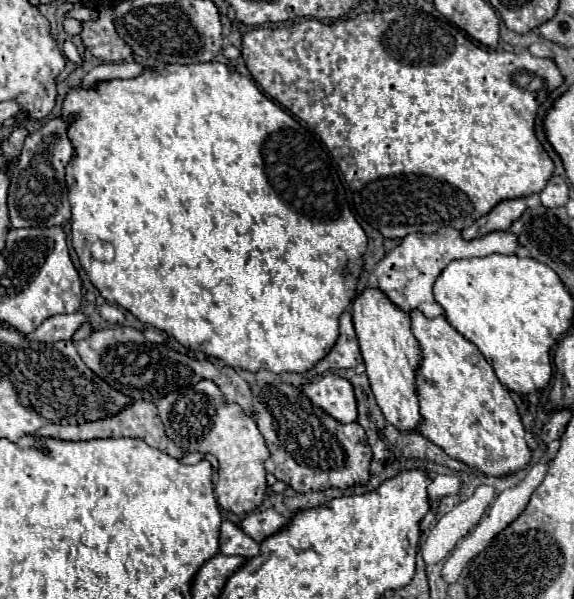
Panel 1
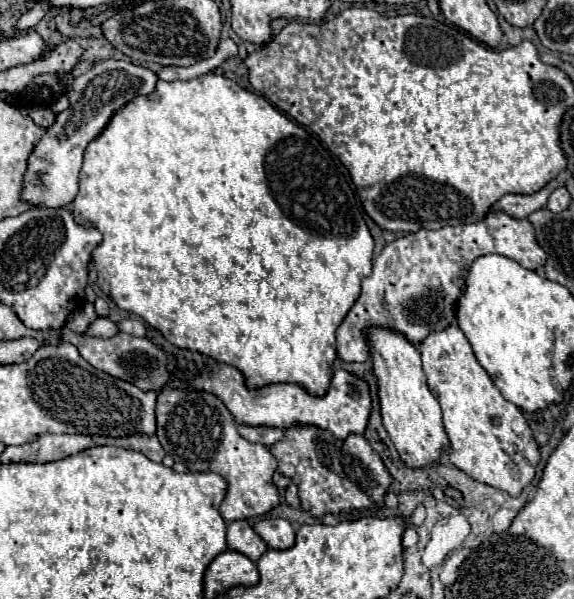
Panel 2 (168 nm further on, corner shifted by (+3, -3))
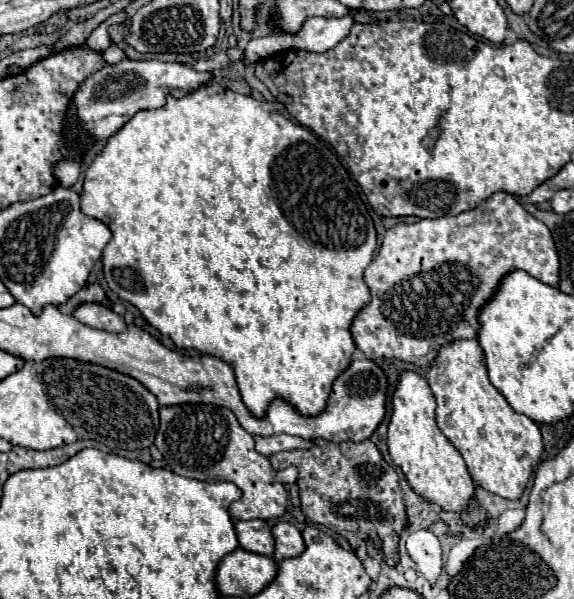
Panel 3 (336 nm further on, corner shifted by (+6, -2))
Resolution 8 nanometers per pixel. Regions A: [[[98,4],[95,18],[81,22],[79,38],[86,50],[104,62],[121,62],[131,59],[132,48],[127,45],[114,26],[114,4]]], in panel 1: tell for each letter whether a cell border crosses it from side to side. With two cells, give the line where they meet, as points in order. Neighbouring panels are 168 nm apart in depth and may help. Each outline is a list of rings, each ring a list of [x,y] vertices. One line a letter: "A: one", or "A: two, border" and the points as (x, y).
A: one

